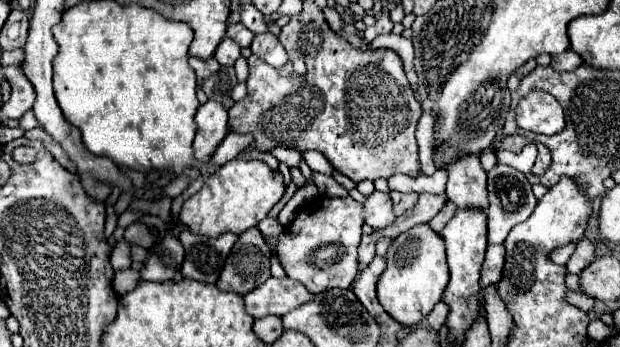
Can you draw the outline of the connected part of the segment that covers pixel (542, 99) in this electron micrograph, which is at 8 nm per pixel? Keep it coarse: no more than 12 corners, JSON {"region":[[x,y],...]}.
{"region":[[530,91],[516,107],[524,131],[556,135],[564,113],[556,97]]}

